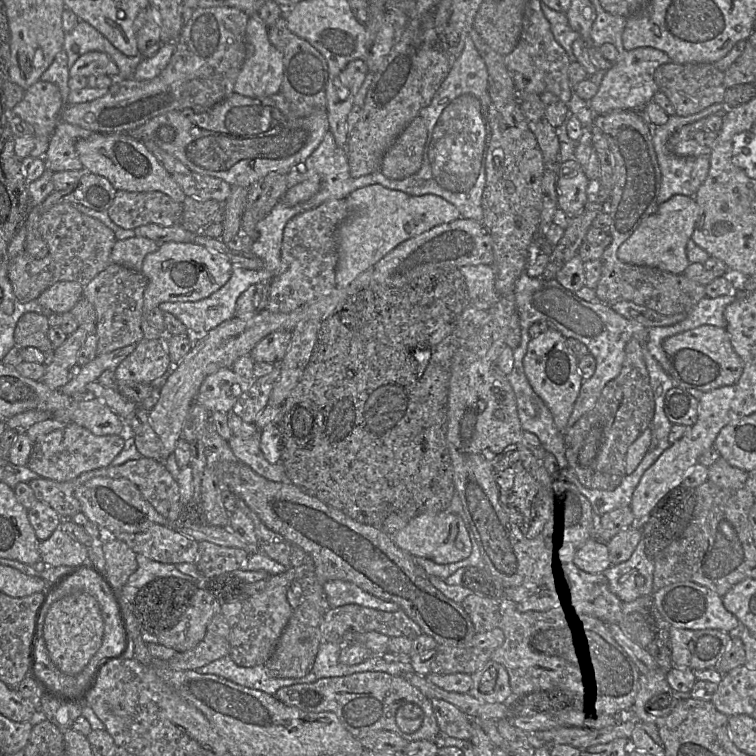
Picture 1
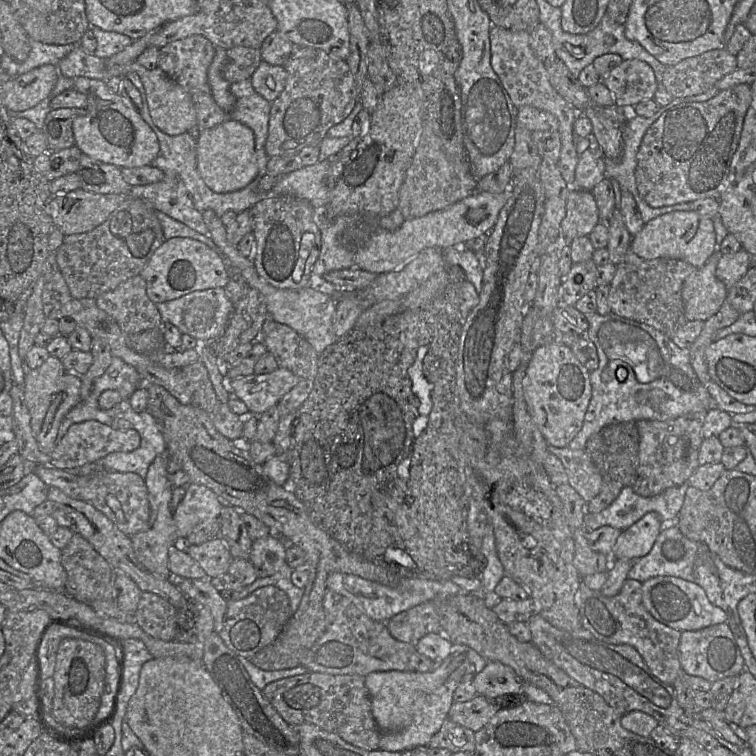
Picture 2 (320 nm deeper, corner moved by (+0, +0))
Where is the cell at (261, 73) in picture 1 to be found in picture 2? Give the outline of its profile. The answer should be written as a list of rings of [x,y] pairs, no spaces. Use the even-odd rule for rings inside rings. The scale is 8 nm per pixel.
[[[261,61],[251,77],[254,90],[272,103],[285,89],[287,72],[284,66],[277,66]]]

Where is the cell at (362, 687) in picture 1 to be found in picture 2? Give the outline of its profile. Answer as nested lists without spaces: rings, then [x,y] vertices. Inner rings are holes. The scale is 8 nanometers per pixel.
[[[308,672],[272,682],[262,692],[292,727],[313,724],[339,735],[356,747],[368,751],[379,749],[381,731],[372,714],[372,702],[364,676]]]

